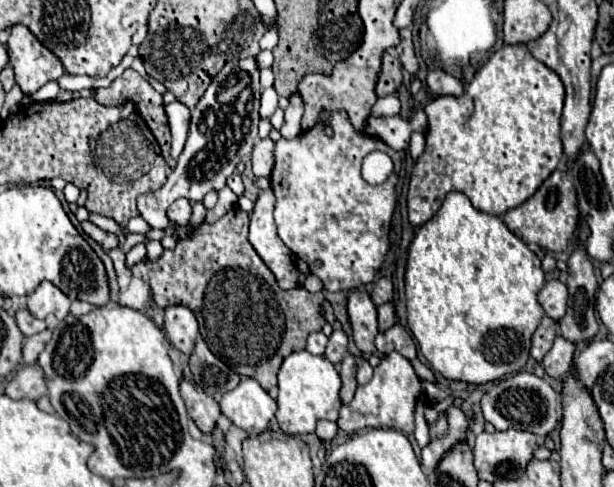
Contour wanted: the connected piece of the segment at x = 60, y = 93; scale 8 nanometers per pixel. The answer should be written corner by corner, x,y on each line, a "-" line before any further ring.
49,82
41,90
37,90
31,98
35,102
63,102
63,100
71,100
71,98
79,98
79,96
91,96
92,92
91,88
81,90
81,92
67,92
67,90
61,90
55,82

